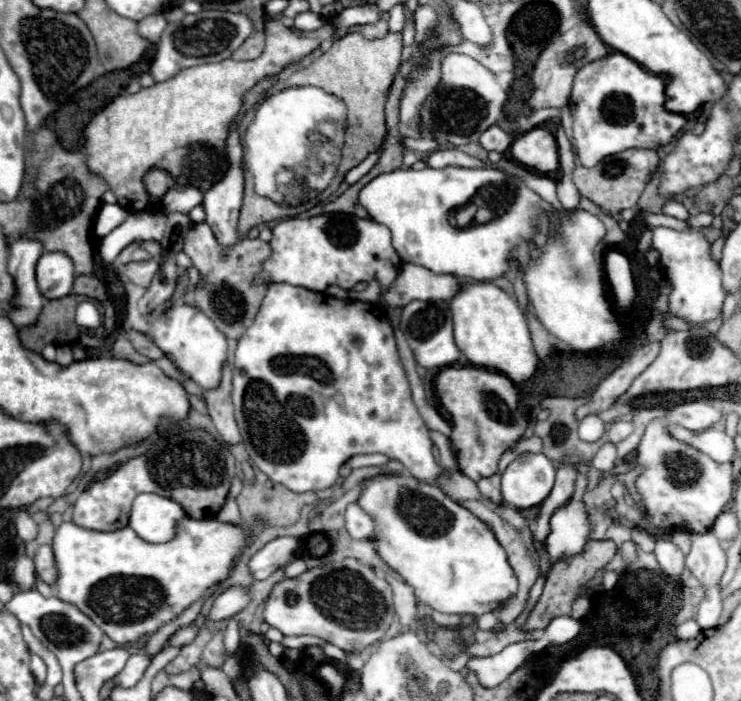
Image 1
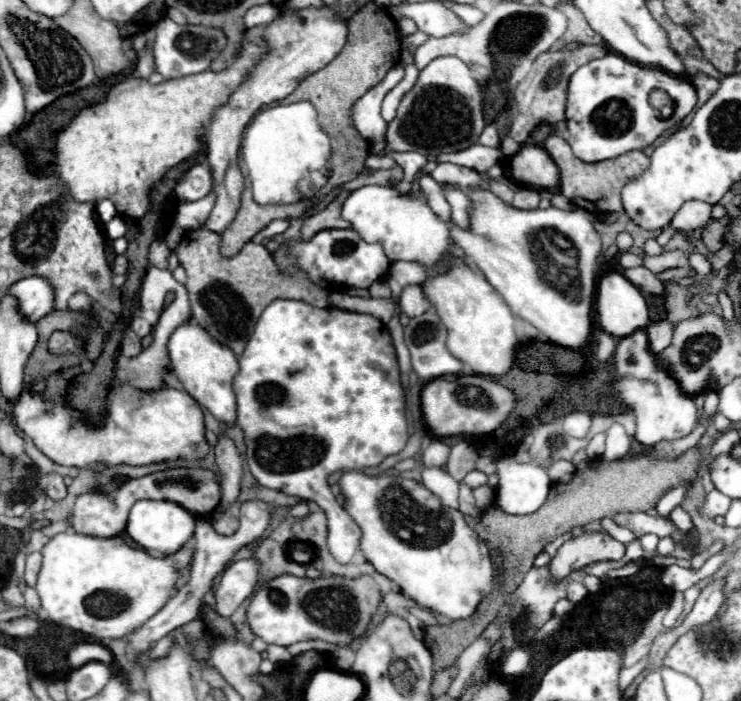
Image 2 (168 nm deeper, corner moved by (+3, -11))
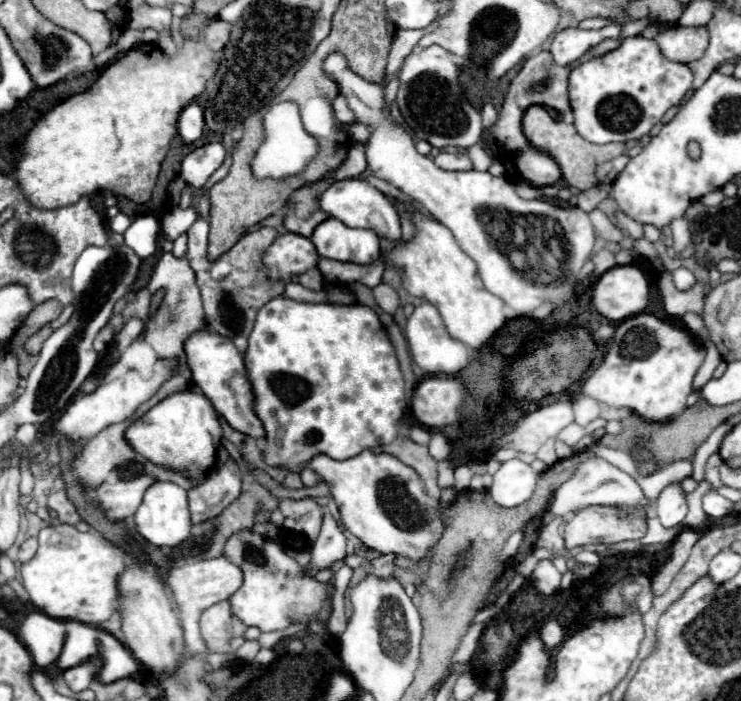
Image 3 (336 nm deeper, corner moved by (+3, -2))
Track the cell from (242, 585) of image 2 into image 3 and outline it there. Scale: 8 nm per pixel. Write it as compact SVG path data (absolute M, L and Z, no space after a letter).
M215 557L215 559L195 561L195 563L173 565L173 569L169 571L169 577L167 577L167 587L173 593L173 599L177 603L187 641L191 641L189 645L193 645L193 641L197 643L197 637L199 637L197 635L197 619L199 619L201 611L219 601L227 601L241 587L241 583L243 583L243 571L235 563L231 563L227 557Z

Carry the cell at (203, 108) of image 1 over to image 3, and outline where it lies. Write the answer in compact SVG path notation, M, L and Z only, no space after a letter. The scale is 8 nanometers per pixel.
M225 21L211 23L205 43L203 37L185 39L179 55L173 59L169 59L157 47L153 49L153 45L139 45L111 63L91 89L65 99L45 117L41 117L23 141L23 155L15 175L25 195L29 195L29 201L35 207L55 209L75 203L83 195L93 195L95 191L111 191L131 199L133 203L147 203L151 199L161 163L171 149L171 141L177 137L179 113L195 97L199 97L207 83L215 77L231 29L233 25Z

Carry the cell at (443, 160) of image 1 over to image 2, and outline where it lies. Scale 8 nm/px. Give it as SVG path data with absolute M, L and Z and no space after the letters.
M441 162L437 164L437 168L431 172L431 176L437 182L443 184L459 184L459 186L485 186L481 176L465 166L457 166L457 164L449 164L449 162Z

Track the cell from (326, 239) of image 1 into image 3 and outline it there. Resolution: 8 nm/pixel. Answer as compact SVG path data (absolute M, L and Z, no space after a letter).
M339 219L323 221L311 235L317 253L335 261L351 261L359 265L373 263L381 257L379 237L369 229L351 229Z

